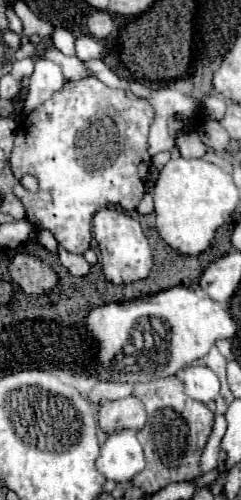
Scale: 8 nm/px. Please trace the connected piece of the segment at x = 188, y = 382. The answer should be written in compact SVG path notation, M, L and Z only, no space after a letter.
M200 365L186 367L182 371L182 379L184 379L188 397L202 401L206 405L218 397L220 383L218 383L218 377L214 375L214 371L210 371L208 367L200 367Z

